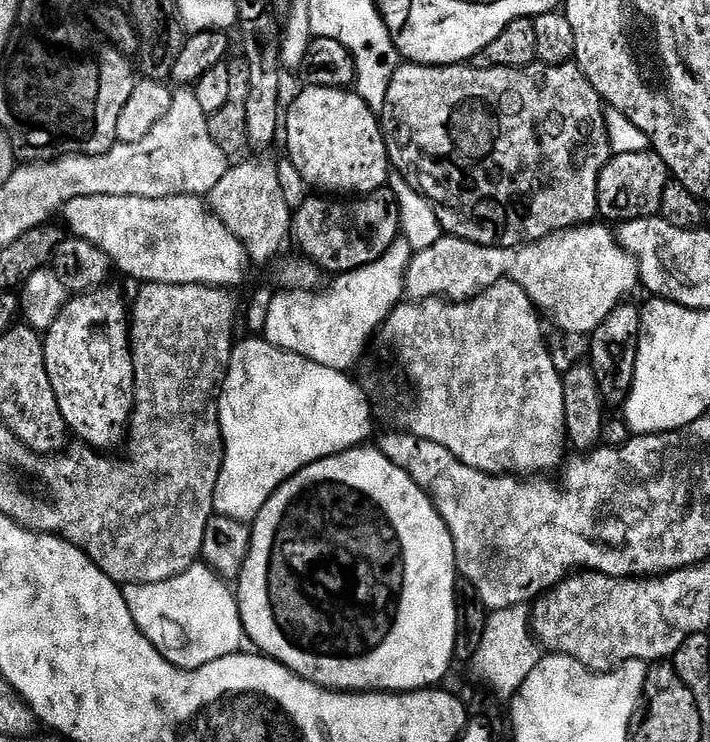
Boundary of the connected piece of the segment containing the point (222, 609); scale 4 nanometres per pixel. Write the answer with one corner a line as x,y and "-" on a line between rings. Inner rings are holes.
197,562
166,582
137,587
136,597
127,601
141,635
153,648
168,648
175,668
201,668
218,658
237,655
240,643
245,643
237,601
214,573
211,567

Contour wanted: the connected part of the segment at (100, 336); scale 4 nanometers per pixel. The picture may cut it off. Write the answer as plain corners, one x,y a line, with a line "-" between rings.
97,286
91,292
73,295
58,314
54,326
43,333
44,365
56,399
56,411
81,445
112,450
126,438
128,417
132,415
132,353
130,351
130,312
124,296
116,288

